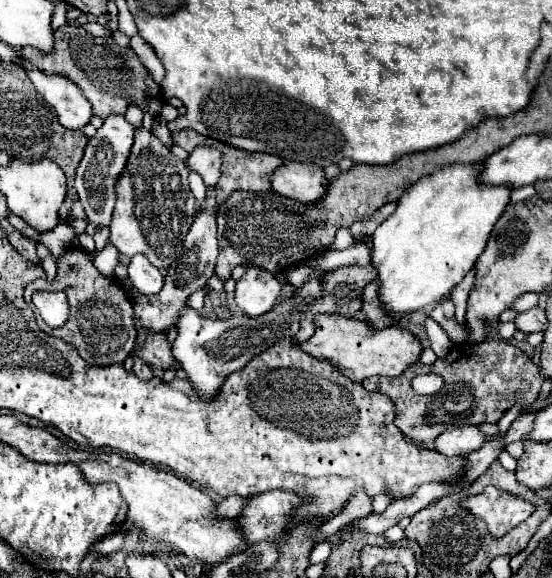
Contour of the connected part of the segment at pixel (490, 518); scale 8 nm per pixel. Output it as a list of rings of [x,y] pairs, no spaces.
[[[496,488],[485,490],[464,500],[464,506],[478,518],[482,518],[494,538],[500,538],[508,534],[516,524],[524,522],[534,510],[534,506],[518,496],[512,496],[508,492],[500,492]]]

